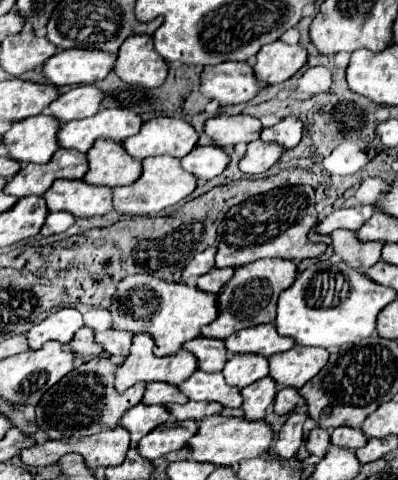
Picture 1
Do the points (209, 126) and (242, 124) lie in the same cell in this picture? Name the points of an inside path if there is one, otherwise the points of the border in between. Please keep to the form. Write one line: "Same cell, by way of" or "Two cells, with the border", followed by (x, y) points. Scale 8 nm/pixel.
Same cell, by way of (225, 126)

